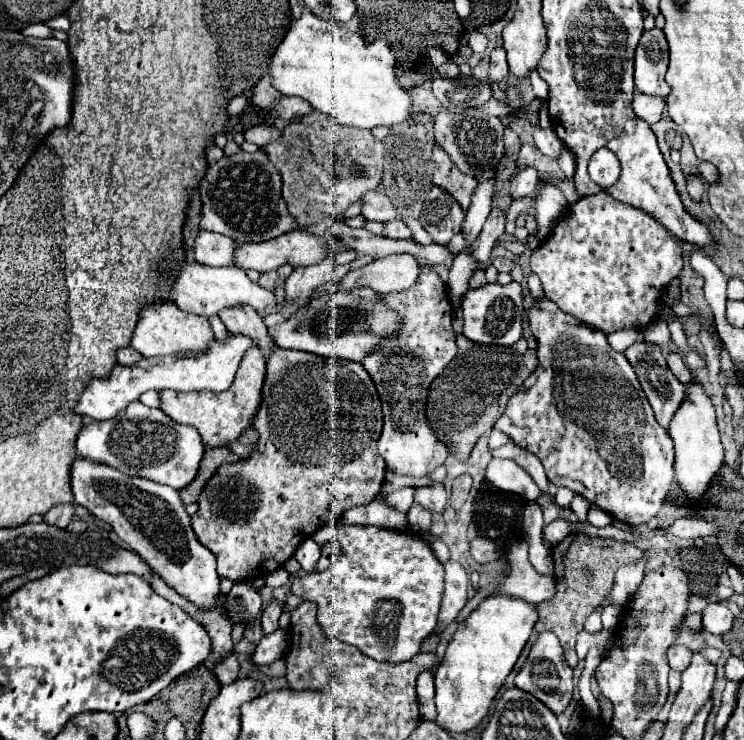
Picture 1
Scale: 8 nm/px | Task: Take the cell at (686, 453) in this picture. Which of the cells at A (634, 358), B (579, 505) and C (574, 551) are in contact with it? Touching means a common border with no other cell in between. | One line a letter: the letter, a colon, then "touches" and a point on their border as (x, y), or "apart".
A: touches (677, 407)
B: apart
C: apart

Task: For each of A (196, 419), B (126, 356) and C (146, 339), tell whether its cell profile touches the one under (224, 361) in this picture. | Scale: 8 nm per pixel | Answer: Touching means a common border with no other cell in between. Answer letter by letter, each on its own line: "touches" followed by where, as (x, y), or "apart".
A: touches (209, 389)
B: touches (129, 364)
C: touches (179, 353)

